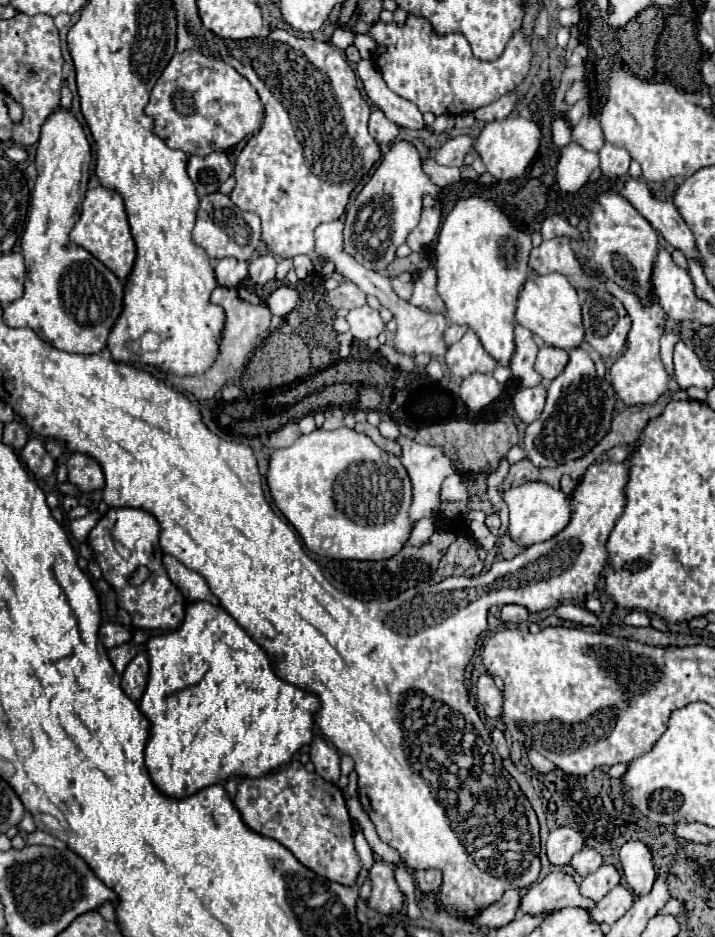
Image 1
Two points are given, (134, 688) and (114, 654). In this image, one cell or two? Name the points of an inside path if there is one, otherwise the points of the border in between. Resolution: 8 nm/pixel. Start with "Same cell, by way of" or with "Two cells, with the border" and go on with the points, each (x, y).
Two cells, with the border (121, 676), (126, 671), (127, 665), (129, 665), (129, 663), (138, 655), (138, 652), (140, 650)

